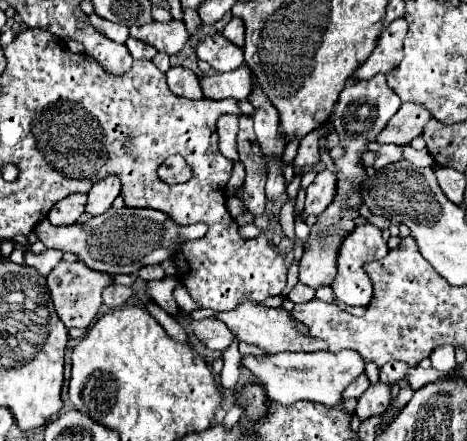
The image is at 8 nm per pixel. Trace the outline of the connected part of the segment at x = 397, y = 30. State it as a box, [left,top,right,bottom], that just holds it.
[356,18,408,80]

